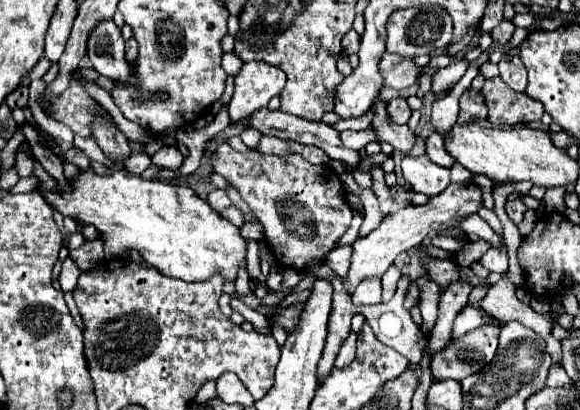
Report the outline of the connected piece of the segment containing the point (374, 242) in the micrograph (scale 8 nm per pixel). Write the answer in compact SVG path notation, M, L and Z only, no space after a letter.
M462 182L462 184L450 184L444 192L440 192L440 196L430 198L424 206L406 206L398 212L388 214L376 230L372 230L366 238L358 238L354 242L352 268L344 280L348 292L354 292L356 286L368 276L380 278L398 254L418 246L428 234L440 234L450 228L456 228L464 218L476 214L482 204L484 200L480 186L476 186L474 182Z

